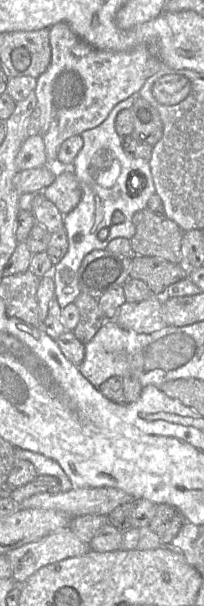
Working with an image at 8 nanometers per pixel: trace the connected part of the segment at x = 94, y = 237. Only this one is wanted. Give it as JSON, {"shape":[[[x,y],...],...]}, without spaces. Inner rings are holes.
{"shape":[[[132,94],[119,102],[99,126],[80,134],[84,144],[70,169],[80,184],[82,197],[78,205],[63,217],[63,224],[68,237],[68,251],[51,272],[55,282],[55,299],[62,309],[68,304],[74,303],[81,293],[79,269],[84,257],[94,250],[106,249],[111,240],[117,237],[130,240],[136,232],[136,225],[133,223],[134,213],[146,209],[149,198],[156,193],[149,161],[135,158],[126,153],[122,147],[122,137],[115,130],[115,120],[118,113],[123,109],[131,108],[136,97],[138,94]],[[100,149],[110,149],[114,153],[115,159],[120,162],[120,174],[111,187],[103,187],[96,180],[96,174],[99,171],[94,170],[92,158]],[[115,211],[121,211],[124,214],[124,222],[113,223],[112,218]]]}

